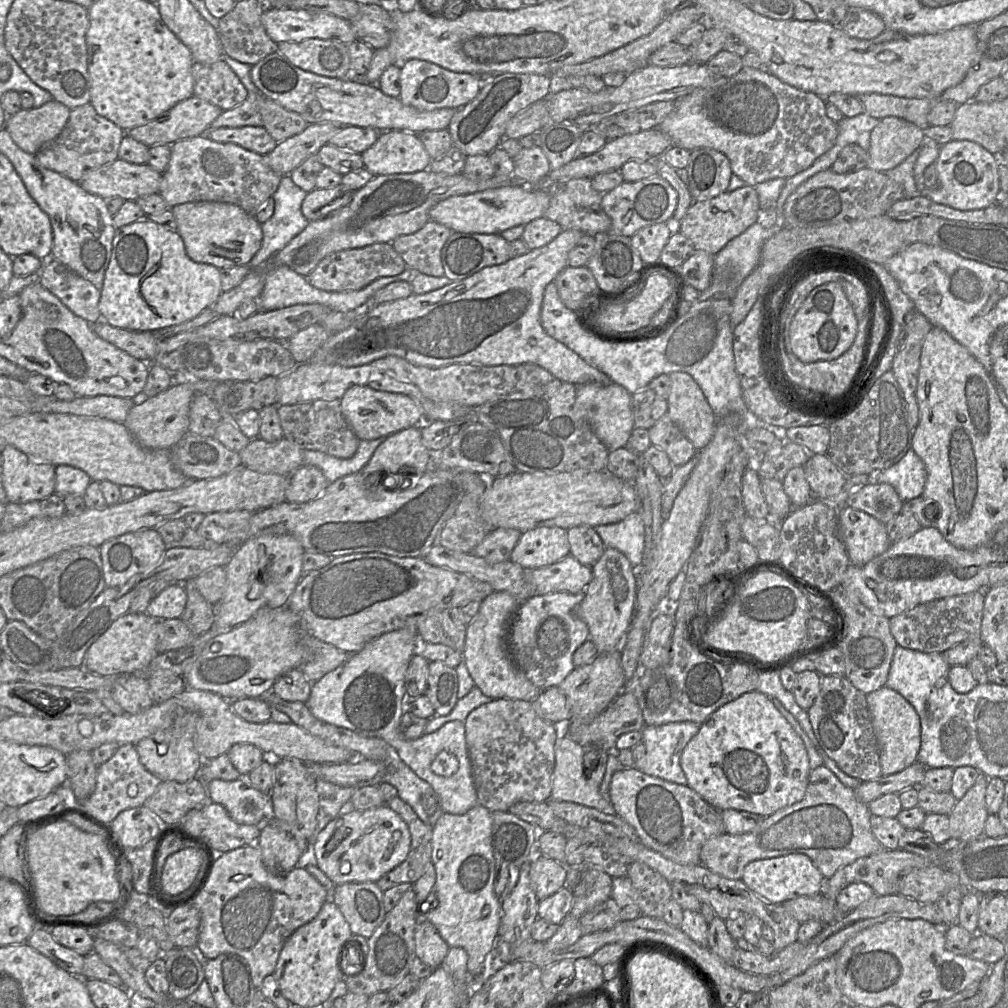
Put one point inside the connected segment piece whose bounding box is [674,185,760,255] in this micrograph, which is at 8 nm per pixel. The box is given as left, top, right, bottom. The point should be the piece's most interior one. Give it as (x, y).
(711, 224)

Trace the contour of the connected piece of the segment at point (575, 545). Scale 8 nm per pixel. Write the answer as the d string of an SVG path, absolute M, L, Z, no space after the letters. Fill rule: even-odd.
M581 525L567 529L570 555L580 563L592 566L602 556L605 545L594 527Z

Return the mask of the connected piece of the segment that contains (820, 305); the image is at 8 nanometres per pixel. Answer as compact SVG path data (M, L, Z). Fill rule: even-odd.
M830 282L813 289L794 315L789 329L791 350L803 363L840 357L854 342L858 322L843 289Z

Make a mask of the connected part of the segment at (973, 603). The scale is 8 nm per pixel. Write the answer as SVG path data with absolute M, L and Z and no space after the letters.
M984 591L955 595L925 602L889 619L897 645L924 653L943 653L952 646L980 635Z

